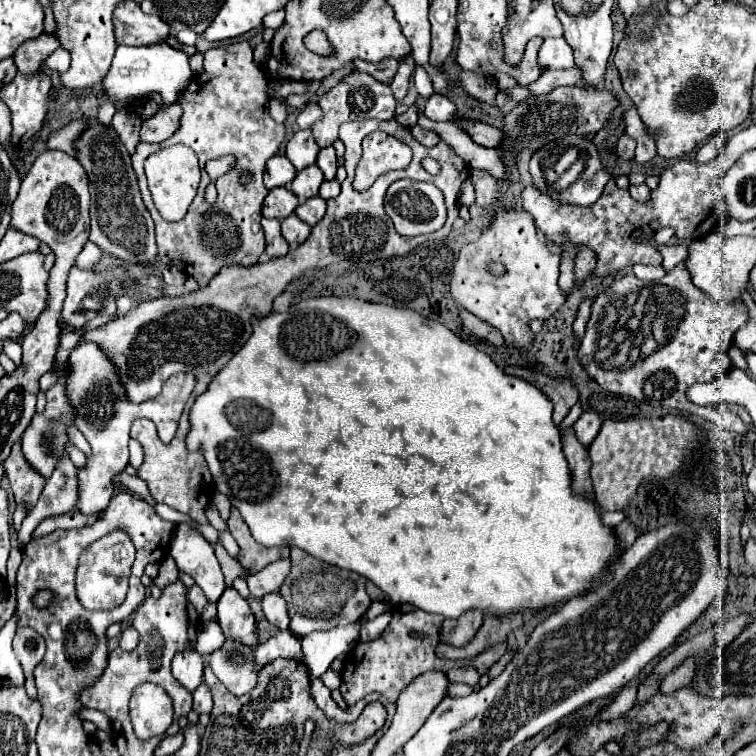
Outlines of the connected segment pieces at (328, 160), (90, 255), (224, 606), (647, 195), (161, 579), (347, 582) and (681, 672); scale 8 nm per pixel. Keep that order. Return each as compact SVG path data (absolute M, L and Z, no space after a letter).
M325 147L319 151L317 157L317 165L321 167L325 179L335 179L335 171L337 171L337 155L333 147Z
M87 241L83 251L77 257L77 267L79 269L93 269L93 265L99 261L99 257L101 257L101 249L95 243Z
M227 587L217 601L217 619L227 637L241 639L245 645L257 645L255 617L247 601L233 587Z
M643 183L643 185L629 185L629 193L631 193L631 197L635 199L635 201L639 201L639 203L647 203L649 199L651 199L651 191L647 189L647 185Z
M165 555L161 561L159 561L159 575L155 577L155 585L159 587L159 589L163 589L163 585L167 585L167 583L173 583L175 581L175 561L173 561L173 557L171 555Z
M293 547L291 549L291 563L293 569L287 577L287 583L281 585L279 593L285 597L289 605L289 629L297 637L305 637L311 631L329 631L337 625L353 623L365 615L365 611L371 605L371 599L365 591L365 577L357 573L347 573L337 567L331 567L327 563L321 563L319 559L311 557L309 553Z
M693 657L685 659L685 663L683 663L681 667L677 667L673 673L669 673L669 675L663 679L659 691L661 691L663 695L671 695L673 691L683 689L685 685L691 683L691 673L693 673L693 669L695 669L695 659L693 659Z

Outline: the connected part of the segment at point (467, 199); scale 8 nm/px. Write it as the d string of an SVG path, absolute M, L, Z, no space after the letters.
M467 177L465 181L463 181L463 185L461 185L461 201L465 203L465 205L473 205L473 201L475 201L475 189L473 189L473 181L471 181L471 177Z

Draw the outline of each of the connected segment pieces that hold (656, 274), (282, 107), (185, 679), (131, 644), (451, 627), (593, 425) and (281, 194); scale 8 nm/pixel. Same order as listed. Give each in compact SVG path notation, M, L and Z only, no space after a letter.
M635 265L635 267L633 267L633 273L635 273L639 279L643 279L643 281L657 281L657 279L661 279L661 277L665 275L665 271L663 271L661 265L659 265L659 267Z
M271 99L269 111L271 111L271 117L273 117L277 123L285 123L285 119L287 119L287 115L289 115L289 109L287 109L287 105L285 105L283 99Z
M195 649L177 653L173 657L173 677L191 693L203 681L203 667L205 667L203 655L199 655Z
M129 625L121 635L123 635L123 637L121 637L121 647L123 647L125 651L133 651L133 649L139 645L139 633L135 631L135 627Z
M469 609L463 613L459 619L445 619L443 629L441 629L441 639L443 643L449 645L467 645L471 637L477 633L477 629L483 623L483 613L479 609Z
M583 413L583 415L575 421L573 429L575 429L575 435L577 435L579 443L585 445L585 447L589 447L591 441L597 437L599 429L601 429L601 419L599 419L599 415L595 415L595 413Z
M275 187L269 191L265 203L263 203L263 215L273 219L285 219L297 209L299 201L293 191L285 187Z

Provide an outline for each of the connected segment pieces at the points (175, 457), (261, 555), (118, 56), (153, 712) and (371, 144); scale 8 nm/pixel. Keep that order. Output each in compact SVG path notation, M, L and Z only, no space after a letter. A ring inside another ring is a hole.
M191 399L183 411L183 417L181 417L181 423L179 423L179 429L175 433L175 439L167 445L163 445L159 441L157 436L157 430L155 424L145 418L137 419L130 430L130 437L136 439L141 443L143 447L143 463L141 467L137 469L137 477L141 477L147 487L149 487L149 493L151 497L157 501L157 503L165 503L169 505L171 509L179 511L179 513L185 513L189 515L195 523L203 525L203 523L209 523L207 517L205 517L205 509L207 505L211 503L213 499L213 493L215 493L215 487L213 487L213 479L211 479L211 473L207 469L207 463L203 461L203 455L201 453L189 453L185 449L185 435L187 435L187 413L189 413L189 407L191 407Z
M231 507L231 515L229 515L227 525L231 527L231 535L235 537L235 541L241 547L239 563L243 563L243 567L249 571L244 578L250 575L250 571L256 573L277 559L289 557L289 547L263 547L263 545L259 545L251 537L251 531L247 529L245 521L241 519L241 515L235 507Z
M165 43L145 47L117 47L113 65L109 73L101 79L101 89L113 105L127 101L131 97L143 97L149 93L159 93L163 99L163 105L171 105L179 101L181 93L194 78L193 75L192 70L189 69L188 55ZM181 79L185 81L181 83Z
M143 683L131 696L129 715L137 738L147 741L169 729L173 721L173 705L159 685Z
M375 131L363 139L363 159L355 171L353 187L363 193L379 175L391 169L405 169L411 163L411 149L407 143Z

